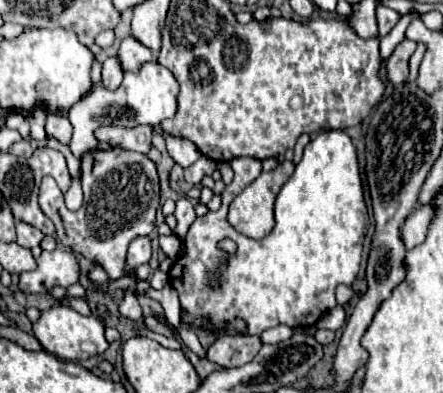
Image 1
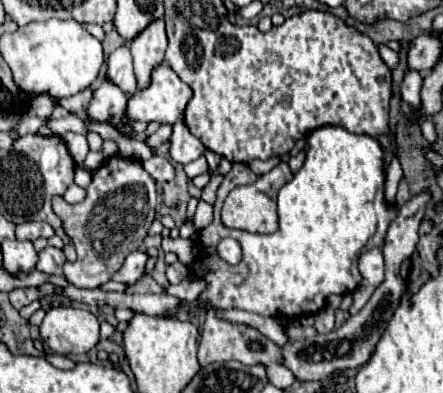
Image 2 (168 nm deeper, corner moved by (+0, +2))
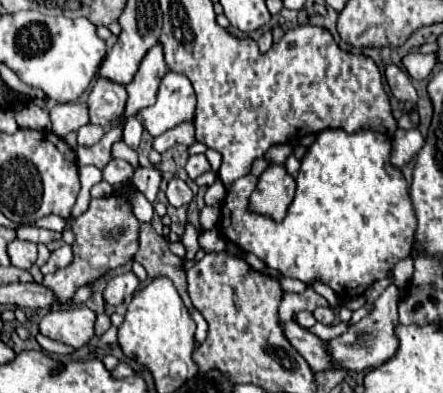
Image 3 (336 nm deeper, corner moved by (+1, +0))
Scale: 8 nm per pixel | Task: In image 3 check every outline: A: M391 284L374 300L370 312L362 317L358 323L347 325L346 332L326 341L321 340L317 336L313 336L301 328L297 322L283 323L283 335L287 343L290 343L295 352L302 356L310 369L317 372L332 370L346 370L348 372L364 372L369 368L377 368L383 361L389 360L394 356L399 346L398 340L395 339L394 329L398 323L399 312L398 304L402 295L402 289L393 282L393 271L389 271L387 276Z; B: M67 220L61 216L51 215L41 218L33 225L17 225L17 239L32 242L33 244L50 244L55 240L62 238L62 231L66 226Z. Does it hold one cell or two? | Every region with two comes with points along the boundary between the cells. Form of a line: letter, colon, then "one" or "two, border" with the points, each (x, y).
A: two, border (325, 341), (324, 347), (329, 356), (331, 368)
B: two, border (32, 225), (46, 228), (60, 232)

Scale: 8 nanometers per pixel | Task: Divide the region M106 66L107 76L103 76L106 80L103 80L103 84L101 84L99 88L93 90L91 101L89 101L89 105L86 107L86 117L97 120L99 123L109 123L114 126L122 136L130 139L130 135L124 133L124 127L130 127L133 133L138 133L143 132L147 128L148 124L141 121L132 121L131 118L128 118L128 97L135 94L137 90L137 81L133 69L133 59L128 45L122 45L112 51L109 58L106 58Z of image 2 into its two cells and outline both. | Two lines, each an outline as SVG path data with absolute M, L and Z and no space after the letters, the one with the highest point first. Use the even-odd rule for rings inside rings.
M122 45L106 58L106 80L119 87L126 96L131 97L137 90L137 81L133 69L133 59L128 45Z
M108 80L93 90L91 101L86 107L86 117L97 120L99 123L109 123L130 139L130 135L124 133L124 127L130 127L133 133L143 132L147 128L146 122L132 121L127 114L128 96Z

